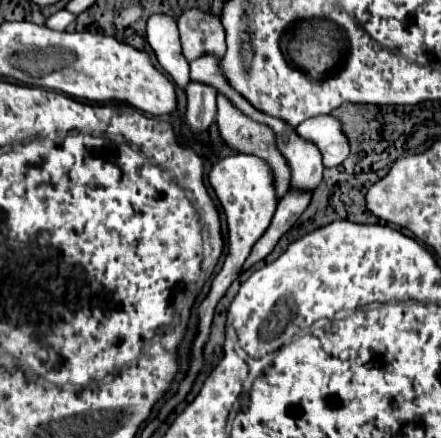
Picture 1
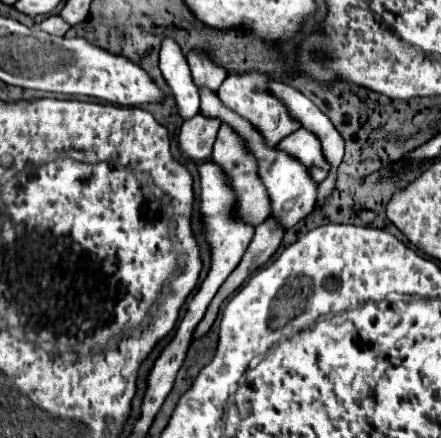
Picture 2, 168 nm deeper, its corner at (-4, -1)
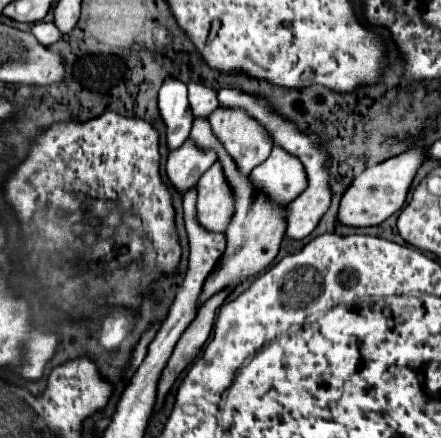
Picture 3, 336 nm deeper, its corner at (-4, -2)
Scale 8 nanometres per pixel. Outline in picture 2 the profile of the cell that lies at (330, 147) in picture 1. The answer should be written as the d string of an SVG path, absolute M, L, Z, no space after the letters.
M305 127L287 135L287 139L283 139L277 147L307 165L315 181L327 179L331 165L327 163L327 159L323 159L323 147L319 147L319 139L315 139L315 135L311 135L311 131L307 131Z

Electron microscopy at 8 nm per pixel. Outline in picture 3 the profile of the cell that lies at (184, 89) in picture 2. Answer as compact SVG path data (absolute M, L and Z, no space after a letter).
M167 78L159 90L159 116L165 124L165 140L167 150L173 152L187 138L193 124L189 102L187 102L187 86L181 80Z

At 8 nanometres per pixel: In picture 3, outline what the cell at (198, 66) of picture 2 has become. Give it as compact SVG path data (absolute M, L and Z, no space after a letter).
M189 84L189 108L193 118L209 118L217 106L217 92L201 84Z

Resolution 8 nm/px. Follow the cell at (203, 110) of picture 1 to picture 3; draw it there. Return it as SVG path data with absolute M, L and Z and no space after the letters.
M187 140L179 150L173 150L167 158L167 176L173 188L185 196L189 192L199 176L211 168L211 164L217 160L215 152L201 152L191 140Z

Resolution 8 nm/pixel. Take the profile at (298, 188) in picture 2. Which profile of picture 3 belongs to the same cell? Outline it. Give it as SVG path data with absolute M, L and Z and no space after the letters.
M205 118L195 120L189 138L195 142L195 146L199 150L213 150L217 154L217 162L223 168L227 186L231 188L231 192L235 196L235 212L231 216L231 224L225 230L227 248L225 248L221 260L217 262L215 270L209 274L209 278L203 284L203 292L201 292L199 304L197 304L197 308L201 308L213 294L217 294L217 292L221 292L225 288L237 288L243 282L247 282L247 280L259 276L263 270L267 270L269 264L275 260L275 256L279 252L279 244L283 240L287 222L285 222L285 208L283 206L277 208L275 204L267 202L267 198L263 194L255 192L255 188L251 186L247 176L239 176L239 172L235 172L237 166L229 158L229 154L223 150L223 146L217 142L217 138L213 136L209 120L205 120Z

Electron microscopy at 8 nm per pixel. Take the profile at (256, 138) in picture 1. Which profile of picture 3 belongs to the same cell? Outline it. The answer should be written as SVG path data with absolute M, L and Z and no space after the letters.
M219 162L197 182L197 220L209 232L223 232L233 214L233 194L225 184Z

